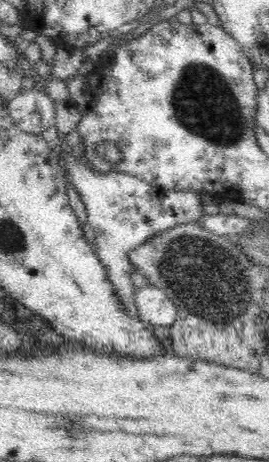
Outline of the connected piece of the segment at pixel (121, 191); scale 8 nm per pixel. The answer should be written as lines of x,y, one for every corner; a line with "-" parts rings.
65,146
63,149
66,152
63,160
66,160
64,169
67,182
73,185
73,189
81,196
89,216
88,224
95,232
97,245
95,253
106,268
123,307
127,311
132,310
135,314
134,302
137,288
132,283
133,266
128,257
129,252
145,244
153,236
168,231
169,228
201,220
205,213
200,195
193,191
165,191
161,187
157,188
141,178
123,172
110,171
105,174
95,172
84,156
75,160
69,153
70,149

